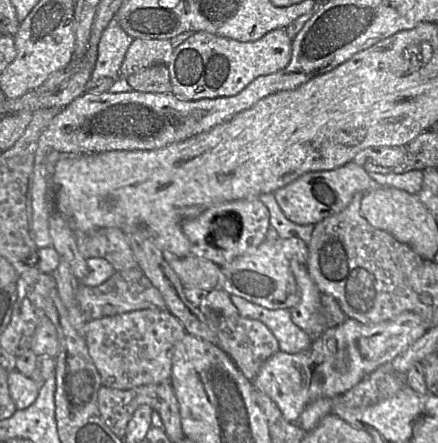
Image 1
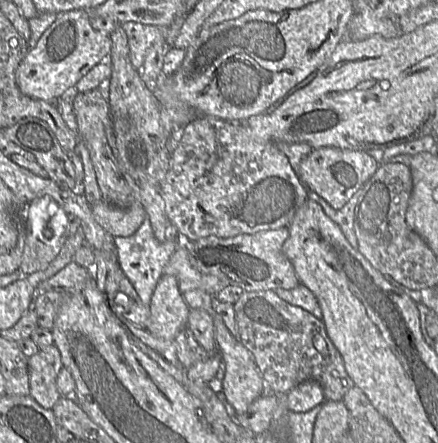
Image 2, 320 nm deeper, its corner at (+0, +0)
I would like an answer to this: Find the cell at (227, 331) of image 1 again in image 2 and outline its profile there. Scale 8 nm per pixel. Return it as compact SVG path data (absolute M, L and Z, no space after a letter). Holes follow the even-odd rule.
M274 290L244 292L233 304L237 336L253 355L266 383L266 392L288 393L301 382L314 380L322 386L326 399L341 401L348 390L355 386L346 372L339 351L327 334L321 318L289 304L281 299Z

